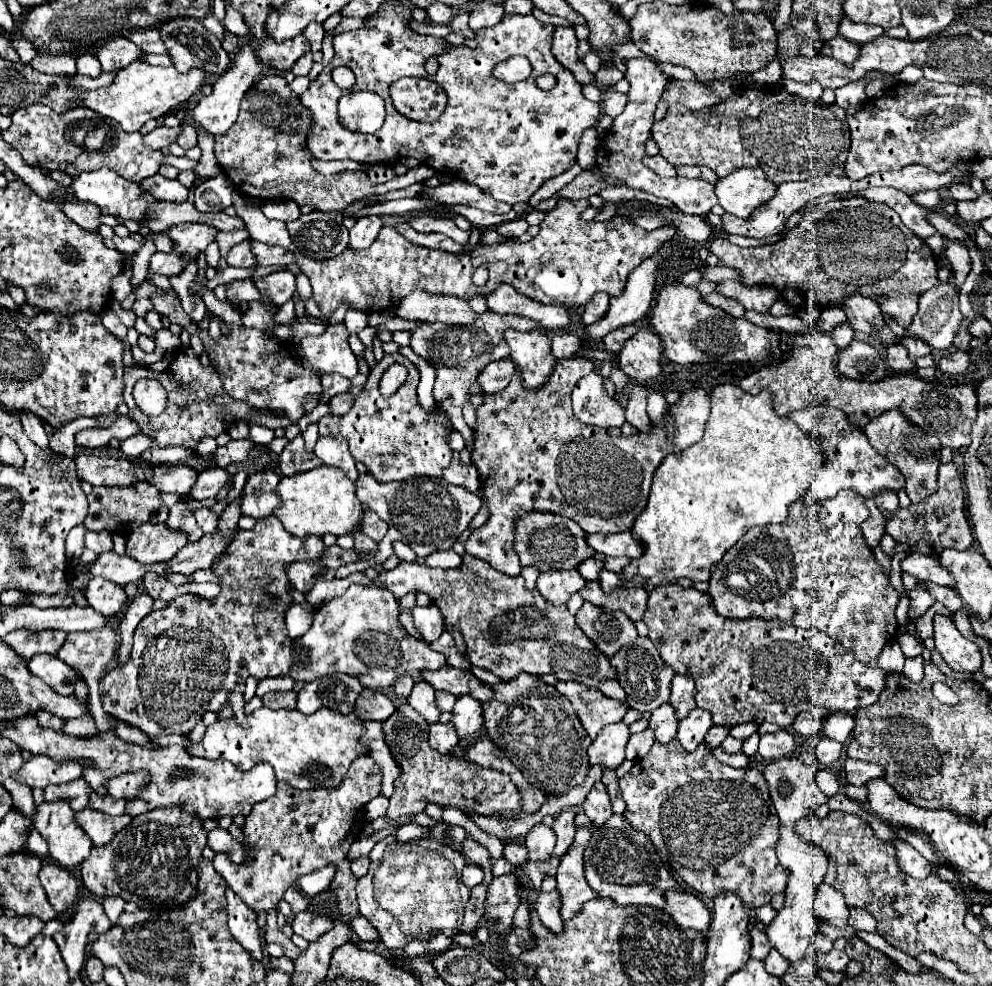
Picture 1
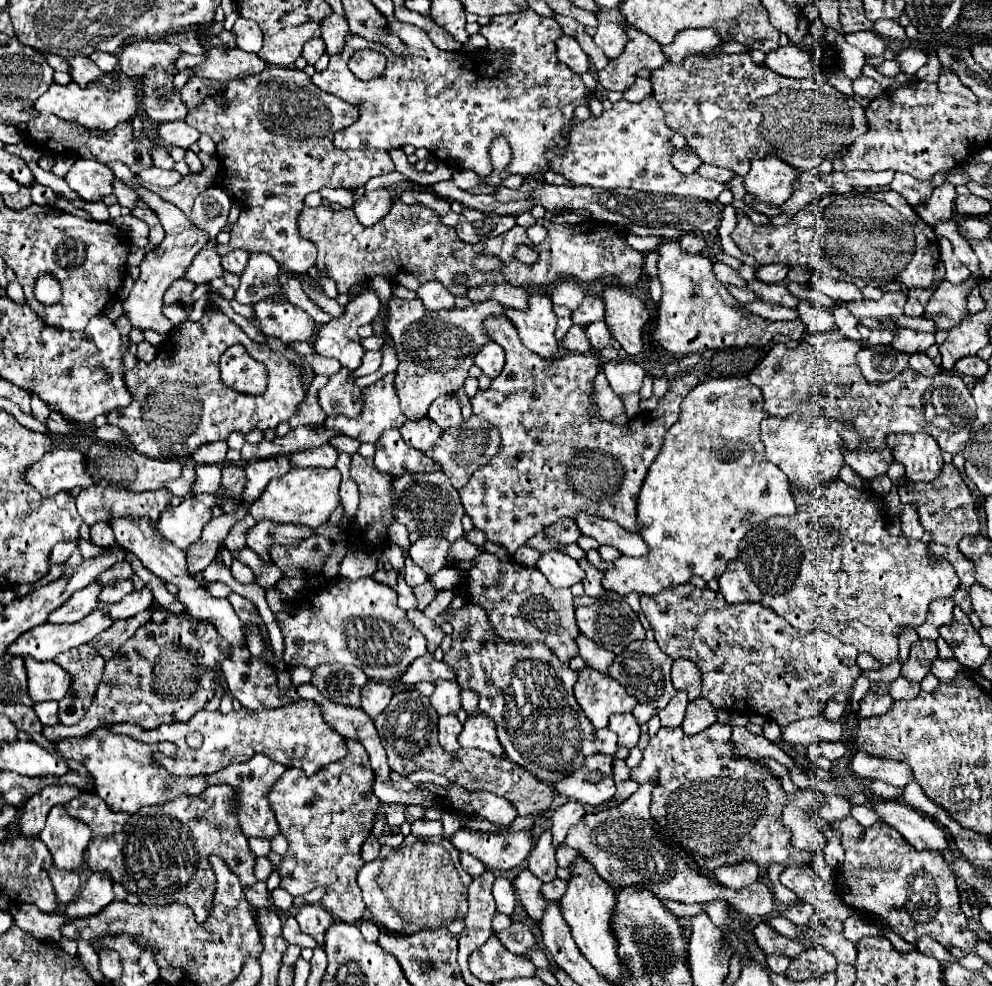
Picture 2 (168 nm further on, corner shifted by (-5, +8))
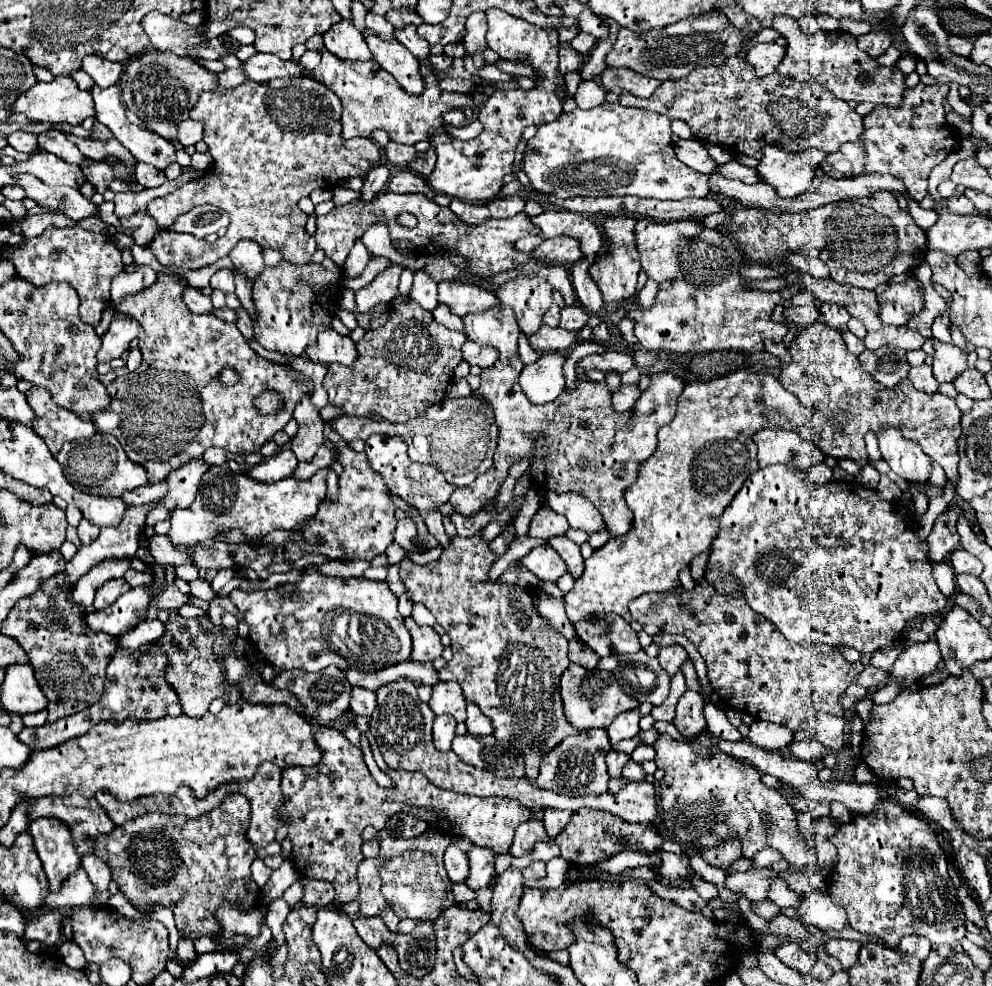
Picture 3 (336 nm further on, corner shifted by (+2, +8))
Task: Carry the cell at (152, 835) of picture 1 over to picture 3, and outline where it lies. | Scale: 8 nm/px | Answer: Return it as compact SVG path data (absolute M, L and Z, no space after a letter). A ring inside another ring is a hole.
M229 793L219 807L197 819L189 819L183 815L179 815L177 819L163 813L147 813L131 819L115 827L109 835L99 835L95 839L95 855L111 867L113 881L119 885L119 889L135 909L147 911L151 905L169 907L175 913L177 929L181 933L201 933L215 939L219 929L219 923L215 921L215 909L223 899L241 903L243 907L253 907L259 901L259 887L251 879L255 847L245 839L245 823L249 823L249 801L241 793Z

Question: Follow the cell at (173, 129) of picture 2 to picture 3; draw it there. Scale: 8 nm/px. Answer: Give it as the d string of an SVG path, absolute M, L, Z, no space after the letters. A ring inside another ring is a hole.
M185 119L181 123L177 123L177 141L187 147L187 145L195 145L197 141L203 139L203 127L197 121Z

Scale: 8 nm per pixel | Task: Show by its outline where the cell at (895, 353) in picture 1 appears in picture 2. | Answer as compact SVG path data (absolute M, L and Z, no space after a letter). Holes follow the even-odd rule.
M916 353L910 357L910 367L920 373L920 375L926 375L926 377L932 377L932 375L940 375L942 369L938 365L934 365L934 361L924 355L924 353Z

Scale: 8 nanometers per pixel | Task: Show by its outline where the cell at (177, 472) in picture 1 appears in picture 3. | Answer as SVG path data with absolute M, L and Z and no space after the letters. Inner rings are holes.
M95 433L89 439L79 439L77 443L69 443L61 447L61 451L55 455L55 459L63 465L67 481L77 487L79 491L85 491L89 495L111 495L121 497L125 491L133 491L141 485L149 483L149 475L145 467L139 463L133 463L119 441L113 437L105 437L101 433Z

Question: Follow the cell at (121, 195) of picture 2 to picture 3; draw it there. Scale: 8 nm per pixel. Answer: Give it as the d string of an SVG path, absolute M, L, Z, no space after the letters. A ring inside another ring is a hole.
M87 161L81 167L85 171L87 181L95 187L97 193L103 195L109 189L109 183L111 183L111 169L103 161Z

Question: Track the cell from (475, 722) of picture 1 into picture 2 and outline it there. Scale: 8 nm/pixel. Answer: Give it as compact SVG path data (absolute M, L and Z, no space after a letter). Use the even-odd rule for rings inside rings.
M480 713L476 717L468 717L462 733L458 735L458 743L462 747L476 747L476 749L488 751L496 757L506 757L504 747L500 747L500 741L496 735L496 725L484 713Z

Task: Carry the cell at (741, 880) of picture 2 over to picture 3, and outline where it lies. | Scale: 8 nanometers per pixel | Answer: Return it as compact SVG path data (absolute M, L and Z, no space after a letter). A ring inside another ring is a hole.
M729 839L729 843L723 843L721 847L715 847L713 851L701 851L701 857L709 865L713 865L713 867L717 867L721 871L727 871L735 861L739 861L743 857L741 843Z

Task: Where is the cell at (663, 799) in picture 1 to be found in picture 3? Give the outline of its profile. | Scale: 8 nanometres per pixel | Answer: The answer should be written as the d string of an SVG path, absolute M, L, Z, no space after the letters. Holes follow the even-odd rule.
M701 731L695 739L701 747L709 749L707 757L701 757L689 741L677 741L671 735L657 735L657 741L653 743L655 749L655 765L665 771L665 777L659 781L659 805L661 805L661 827L663 835L675 839L681 849L689 855L693 851L701 849L713 849L719 843L727 839L739 839L743 843L743 855L755 857L757 851L763 847L773 847L777 851L783 851L783 855L789 859L789 863L795 863L795 869L801 869L809 863L815 863L815 851L807 847L799 833L799 825L795 819L795 811L787 803L787 799L777 791L761 783L761 773L725 751L721 751L717 745L713 745L713 733Z

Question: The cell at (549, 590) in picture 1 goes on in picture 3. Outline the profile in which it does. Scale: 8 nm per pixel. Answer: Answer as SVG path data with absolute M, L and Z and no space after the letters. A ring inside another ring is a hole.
M535 547L531 553L527 553L523 559L523 565L537 575L541 581L555 583L561 575L567 573L565 561L557 555L553 547Z

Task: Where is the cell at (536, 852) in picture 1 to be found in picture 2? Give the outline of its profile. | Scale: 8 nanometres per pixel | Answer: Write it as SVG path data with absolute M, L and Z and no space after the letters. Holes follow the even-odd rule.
M544 831L540 839L534 843L534 849L528 857L528 871L536 875L540 881L550 883L556 879L556 857L554 857L554 843L552 833Z

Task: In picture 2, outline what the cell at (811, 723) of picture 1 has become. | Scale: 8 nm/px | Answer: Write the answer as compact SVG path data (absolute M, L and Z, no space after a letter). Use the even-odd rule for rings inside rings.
M838 693L838 695L834 695L834 697L828 701L824 715L826 715L830 721L838 721L838 719L846 713L848 705L850 705L850 697L844 695L844 693Z

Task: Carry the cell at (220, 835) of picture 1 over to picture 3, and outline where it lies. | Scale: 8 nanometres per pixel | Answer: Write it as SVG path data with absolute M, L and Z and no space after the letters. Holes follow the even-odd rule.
M255 859L253 861L253 865L251 865L251 871L253 871L253 879L255 879L255 883L259 885L259 887L263 887L265 883L267 883L267 879L269 879L269 875L273 873L261 859Z

